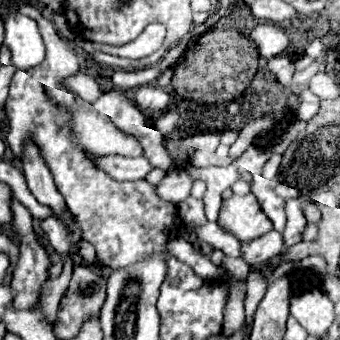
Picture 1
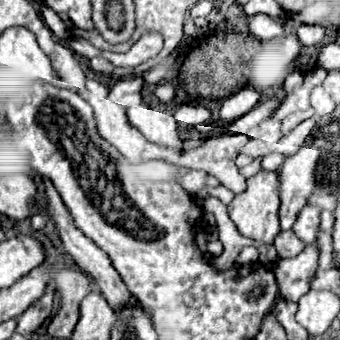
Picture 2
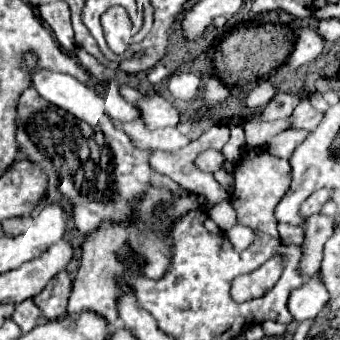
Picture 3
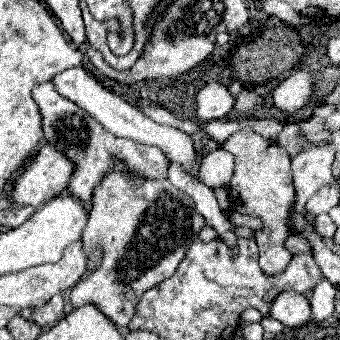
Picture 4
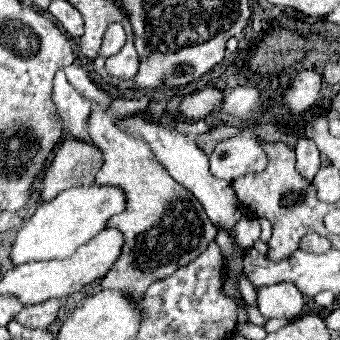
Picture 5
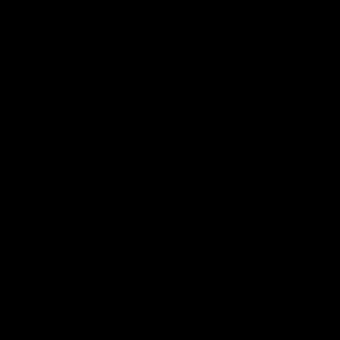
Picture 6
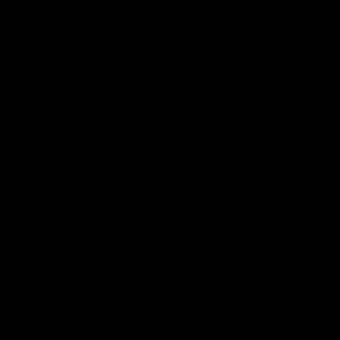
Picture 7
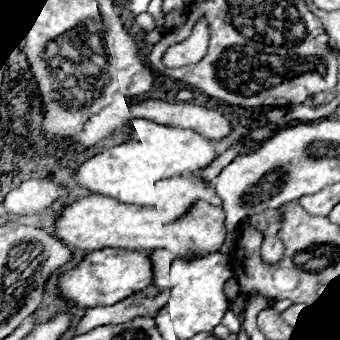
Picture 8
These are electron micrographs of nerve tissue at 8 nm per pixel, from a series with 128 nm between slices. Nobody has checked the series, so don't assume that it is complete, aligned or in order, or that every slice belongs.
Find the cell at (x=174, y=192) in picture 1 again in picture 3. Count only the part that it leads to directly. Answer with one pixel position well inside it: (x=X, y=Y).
(x=213, y=161)

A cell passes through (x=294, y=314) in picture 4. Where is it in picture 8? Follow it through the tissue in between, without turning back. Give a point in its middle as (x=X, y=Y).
(x=191, y=300)

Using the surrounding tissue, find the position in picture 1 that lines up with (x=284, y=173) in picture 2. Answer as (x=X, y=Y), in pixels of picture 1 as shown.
(x=264, y=168)

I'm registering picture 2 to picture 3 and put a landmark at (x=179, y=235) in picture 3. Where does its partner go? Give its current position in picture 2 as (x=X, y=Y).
(x=185, y=246)

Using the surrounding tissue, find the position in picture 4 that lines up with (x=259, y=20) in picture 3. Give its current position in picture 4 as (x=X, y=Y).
(x=254, y=29)

